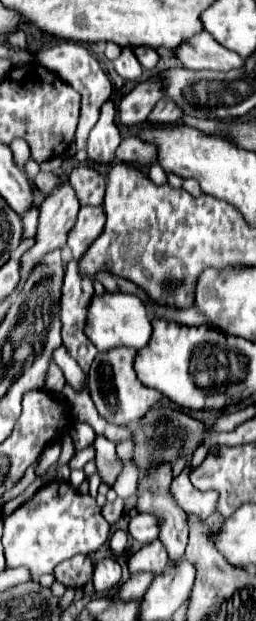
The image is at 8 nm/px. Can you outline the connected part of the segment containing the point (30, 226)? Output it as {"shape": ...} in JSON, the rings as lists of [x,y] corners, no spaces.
{"shape":[[[37,207],[29,209],[29,213],[23,215],[23,227],[25,227],[25,237],[23,239],[33,237],[37,233],[37,221],[39,221],[39,209]]]}

